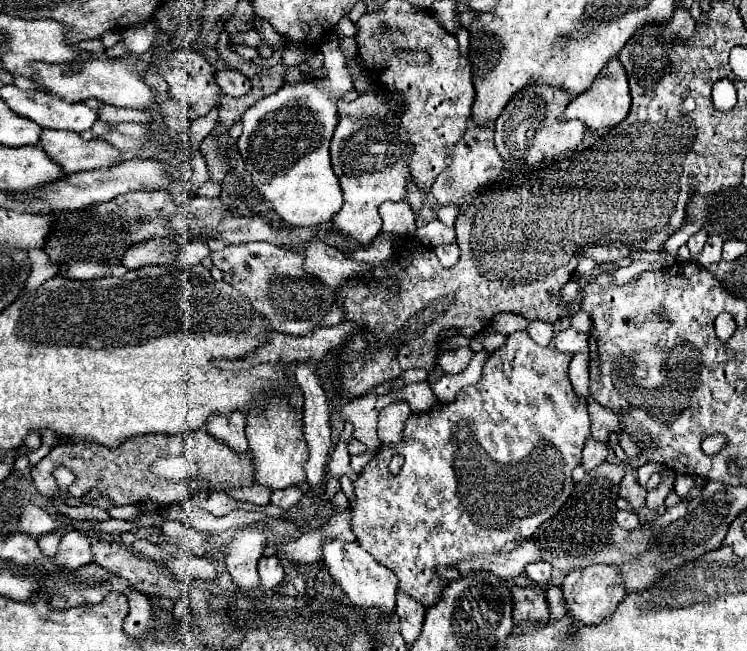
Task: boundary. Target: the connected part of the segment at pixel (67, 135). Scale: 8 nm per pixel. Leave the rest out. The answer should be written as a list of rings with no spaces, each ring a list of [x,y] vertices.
[[[42,129],[40,147],[60,167],[64,167],[64,173],[112,167],[122,161],[120,151],[110,143],[104,143],[102,139],[84,141],[74,131]]]

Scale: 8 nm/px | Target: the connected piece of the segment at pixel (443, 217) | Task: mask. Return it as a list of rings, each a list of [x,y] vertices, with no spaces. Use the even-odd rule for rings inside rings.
[[[455,205],[442,206],[437,212],[438,220],[448,227],[454,227],[459,214],[460,209]]]

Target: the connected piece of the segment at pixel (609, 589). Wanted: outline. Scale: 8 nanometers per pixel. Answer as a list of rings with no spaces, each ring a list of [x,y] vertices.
[[[590,565],[580,571],[572,571],[564,583],[564,595],[568,601],[568,611],[574,619],[574,627],[578,623],[582,625],[600,625],[608,621],[614,613],[614,609],[624,601],[626,597],[626,587],[622,573],[614,565]]]

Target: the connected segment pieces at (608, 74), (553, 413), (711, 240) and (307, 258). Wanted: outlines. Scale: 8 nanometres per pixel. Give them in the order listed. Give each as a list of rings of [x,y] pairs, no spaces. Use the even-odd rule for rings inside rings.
[[[612,57],[608,61],[608,65],[600,71],[600,75],[596,77],[594,85],[584,91],[582,95],[574,97],[564,115],[560,117],[560,121],[570,121],[570,119],[580,119],[584,121],[588,127],[616,127],[630,111],[630,89],[628,89],[628,75],[624,71],[624,67],[620,65],[620,61],[616,57]]]
[[[516,331],[512,335],[506,337],[506,343],[496,349],[484,363],[484,371],[482,371],[482,379],[476,385],[468,385],[464,387],[456,399],[452,403],[446,403],[438,409],[432,409],[428,413],[412,413],[404,425],[404,435],[402,435],[402,443],[400,445],[380,445],[378,451],[374,453],[372,461],[364,467],[364,471],[360,473],[360,477],[356,479],[354,487],[356,487],[356,507],[350,509],[352,513],[352,529],[358,537],[358,543],[384,567],[388,567],[390,571],[394,571],[400,579],[398,591],[408,593],[410,597],[414,597],[416,601],[420,601],[424,607],[430,607],[432,603],[436,603],[436,599],[440,599],[440,591],[446,587],[448,581],[440,581],[436,577],[436,565],[448,565],[454,567],[454,563],[462,561],[462,559],[470,559],[472,555],[482,555],[482,553],[496,553],[500,551],[500,547],[508,541],[524,541],[528,539],[538,527],[540,523],[544,523],[546,519],[550,519],[552,515],[556,515],[562,505],[566,503],[566,499],[570,497],[574,485],[572,485],[572,469],[582,461],[582,449],[586,439],[590,437],[590,417],[588,417],[588,403],[586,399],[578,397],[572,389],[572,383],[568,379],[568,365],[570,365],[572,355],[564,355],[560,351],[556,351],[554,347],[540,347],[536,345],[530,335],[526,331]],[[392,455],[404,455],[404,465],[400,469],[398,475],[392,475],[388,471],[388,463],[392,459]]]
[[[712,235],[712,237],[708,237],[704,249],[696,255],[696,261],[698,261],[700,265],[704,265],[704,267],[710,267],[712,263],[722,261],[722,255],[720,255],[722,243],[724,243],[724,239],[722,239],[720,235]]]
[[[310,239],[304,243],[304,247],[292,247],[292,249],[304,255],[304,271],[318,277],[322,283],[326,283],[334,291],[348,277],[358,277],[368,273],[366,263],[348,259],[344,251],[330,247],[320,239]]]

